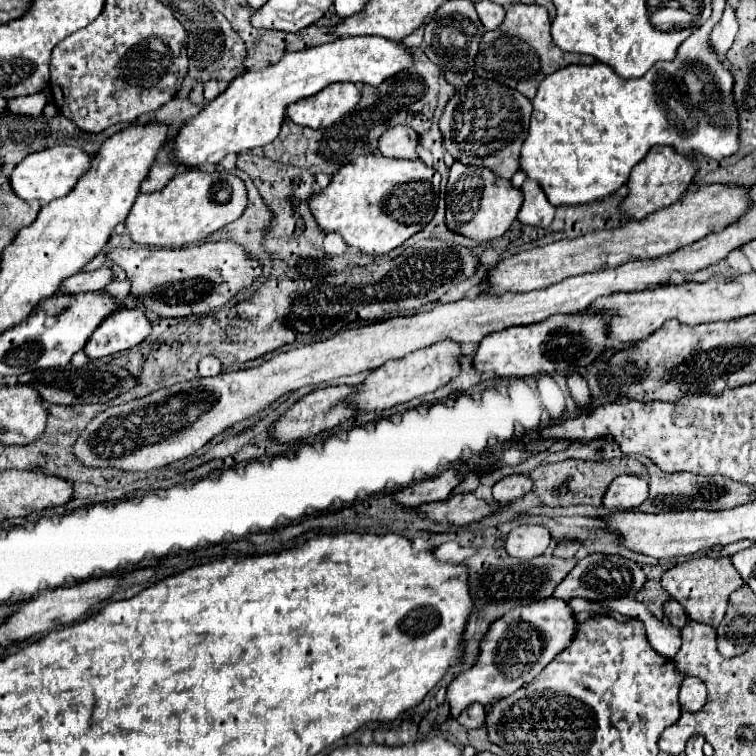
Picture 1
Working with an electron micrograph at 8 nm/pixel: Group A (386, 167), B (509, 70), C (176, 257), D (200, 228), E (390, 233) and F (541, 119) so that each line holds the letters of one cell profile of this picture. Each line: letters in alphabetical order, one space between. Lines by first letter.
A E
B
C
D
F

